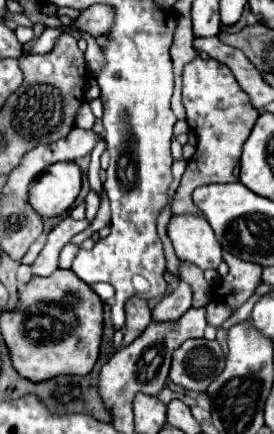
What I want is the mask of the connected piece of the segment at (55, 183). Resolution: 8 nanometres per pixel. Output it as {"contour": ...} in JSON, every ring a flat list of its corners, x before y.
{"contour":[[56,162,28,190,28,202,42,218,68,212,82,188,82,170,74,162]]}

